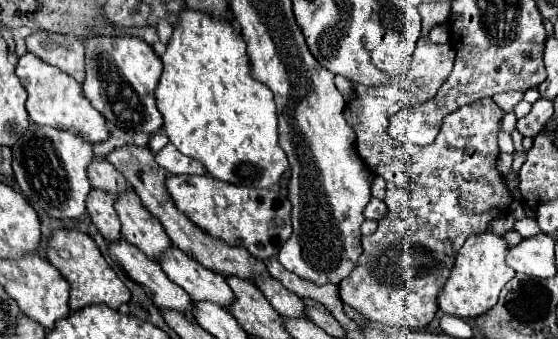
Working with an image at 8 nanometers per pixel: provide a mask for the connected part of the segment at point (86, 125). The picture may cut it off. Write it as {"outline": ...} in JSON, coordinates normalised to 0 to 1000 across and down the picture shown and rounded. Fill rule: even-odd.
{"outline":[[[47,156],[32,174],[29,221],[32,221],[36,245],[43,251],[43,263],[50,268],[47,327],[50,327],[54,357],[61,357],[68,369],[90,369],[100,381],[129,386],[129,392],[143,398],[147,410],[154,410],[158,422],[179,422],[179,416],[194,410],[197,386],[186,369],[183,333],[176,333],[161,310],[161,298],[147,280],[147,251],[140,239],[133,239],[125,221],[72,180],[57,156]]]}

